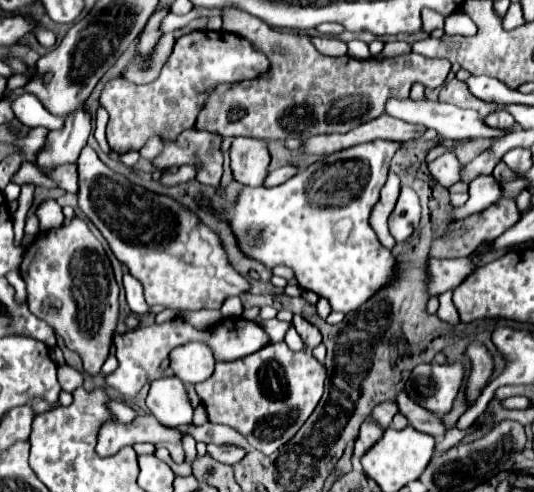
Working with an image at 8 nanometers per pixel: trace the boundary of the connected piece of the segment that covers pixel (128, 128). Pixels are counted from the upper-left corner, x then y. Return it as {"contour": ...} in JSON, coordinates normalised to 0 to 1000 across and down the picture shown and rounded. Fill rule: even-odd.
{"contour":[[[361,65],[343,73],[301,150],[272,175],[257,175],[230,159],[212,159],[193,183],[193,220],[204,228],[200,252],[200,289],[204,301],[219,313],[234,313],[245,305],[260,305],[283,272],[328,280],[335,268],[358,260],[369,244],[369,232],[384,207],[384,199],[410,171],[421,167],[451,167],[463,159],[481,159],[500,146],[504,122],[496,110],[474,102],[463,77],[433,69],[433,65]]]}

